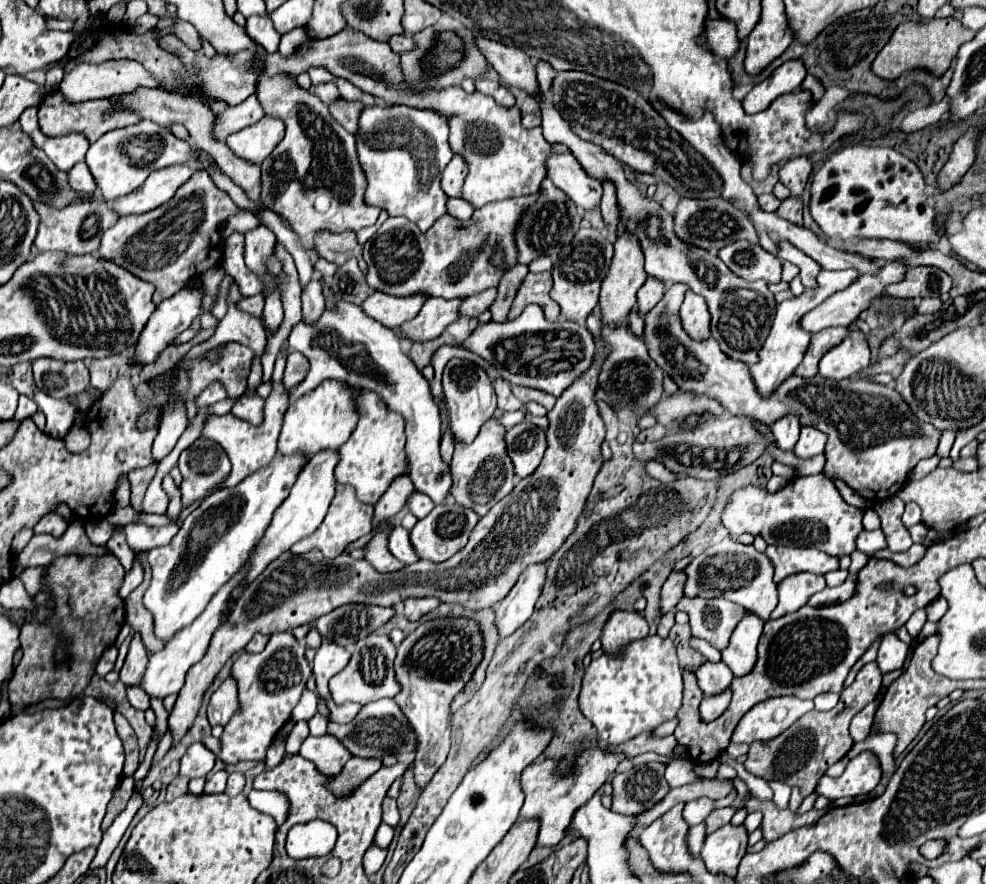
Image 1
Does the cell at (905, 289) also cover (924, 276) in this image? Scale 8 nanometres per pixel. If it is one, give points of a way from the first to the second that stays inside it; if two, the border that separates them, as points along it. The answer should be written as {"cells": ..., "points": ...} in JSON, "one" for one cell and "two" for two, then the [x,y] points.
{"cells":"one","points":[[915,284]]}

